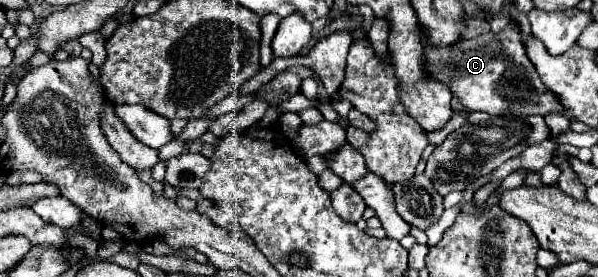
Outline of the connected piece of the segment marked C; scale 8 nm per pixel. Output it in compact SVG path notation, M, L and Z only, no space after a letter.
M516 21L502 33L490 35L492 41L482 39L484 35L466 39L458 43L458 47L450 47L450 51L434 51L426 45L430 71L434 71L434 77L442 79L442 83L450 87L466 111L484 111L490 115L564 115L564 105L556 95L550 95L550 89L542 83L534 65L526 57Z

